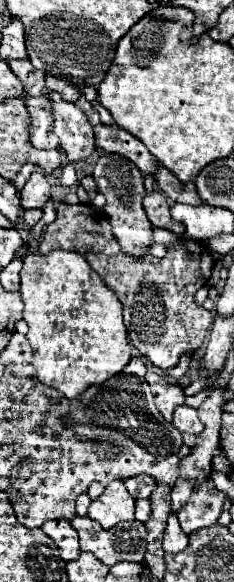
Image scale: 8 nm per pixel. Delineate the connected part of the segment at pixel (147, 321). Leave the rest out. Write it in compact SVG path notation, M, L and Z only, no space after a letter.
M58 202L56 212L58 212L56 220L52 224L48 224L44 234L42 234L42 242L38 246L40 254L48 254L48 252L58 250L58 248L66 250L66 252L82 254L88 260L88 264L92 266L92 270L104 280L104 284L122 302L122 306L124 306L124 324L128 328L128 338L130 338L132 346L136 350L140 350L142 356L146 356L154 366L158 366L162 370L168 370L168 368L178 364L180 354L184 354L184 352L192 354L204 344L206 332L210 330L214 318L206 308L200 308L194 302L194 294L202 286L206 286L206 282L208 282L208 278L212 274L212 268L216 264L216 258L212 254L192 254L192 252L186 252L186 248L168 246L164 258L156 258L156 256L148 254L142 260L134 260L134 256L122 254L122 248L118 248L118 242L114 240L114 234L108 228L108 220L100 218L100 212L96 212L90 204L70 206L70 204Z

